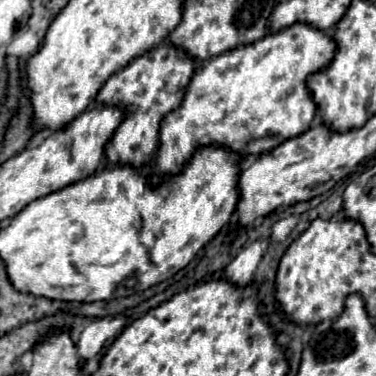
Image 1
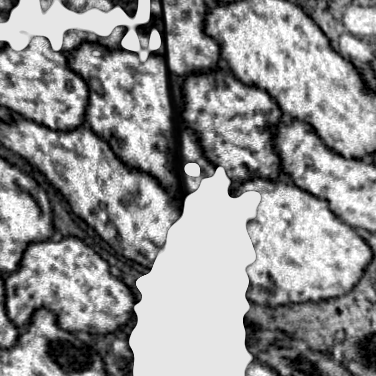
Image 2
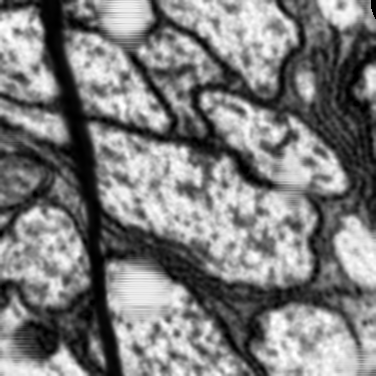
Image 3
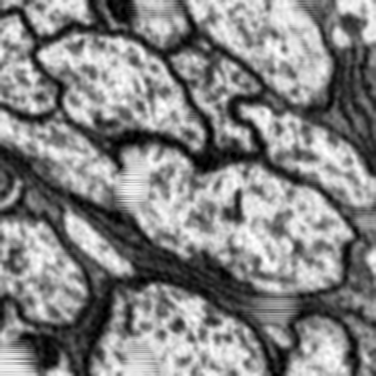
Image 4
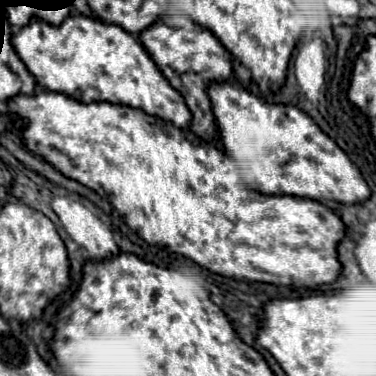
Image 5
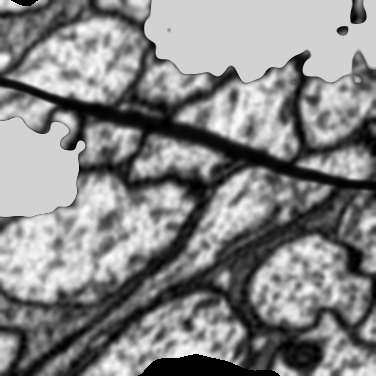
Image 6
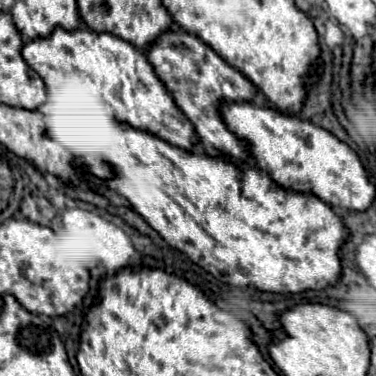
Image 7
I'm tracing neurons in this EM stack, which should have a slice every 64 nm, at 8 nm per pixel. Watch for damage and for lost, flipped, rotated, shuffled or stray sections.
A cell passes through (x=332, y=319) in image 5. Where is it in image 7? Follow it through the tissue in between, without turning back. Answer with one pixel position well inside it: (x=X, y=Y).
(x=327, y=356)

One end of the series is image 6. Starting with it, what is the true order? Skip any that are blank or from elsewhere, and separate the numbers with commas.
6, 2, 1, 4, 7, 3, 5

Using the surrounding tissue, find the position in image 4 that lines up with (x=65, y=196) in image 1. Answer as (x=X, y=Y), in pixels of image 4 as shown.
(x=302, y=189)

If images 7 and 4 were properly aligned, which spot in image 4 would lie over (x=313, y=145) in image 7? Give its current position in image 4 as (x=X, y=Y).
(x=312, y=138)

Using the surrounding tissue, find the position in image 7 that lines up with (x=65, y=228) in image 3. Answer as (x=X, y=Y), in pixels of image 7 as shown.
(x=44, y=243)

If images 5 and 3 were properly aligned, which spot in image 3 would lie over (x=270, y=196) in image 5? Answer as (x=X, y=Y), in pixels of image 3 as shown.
(x=258, y=188)

